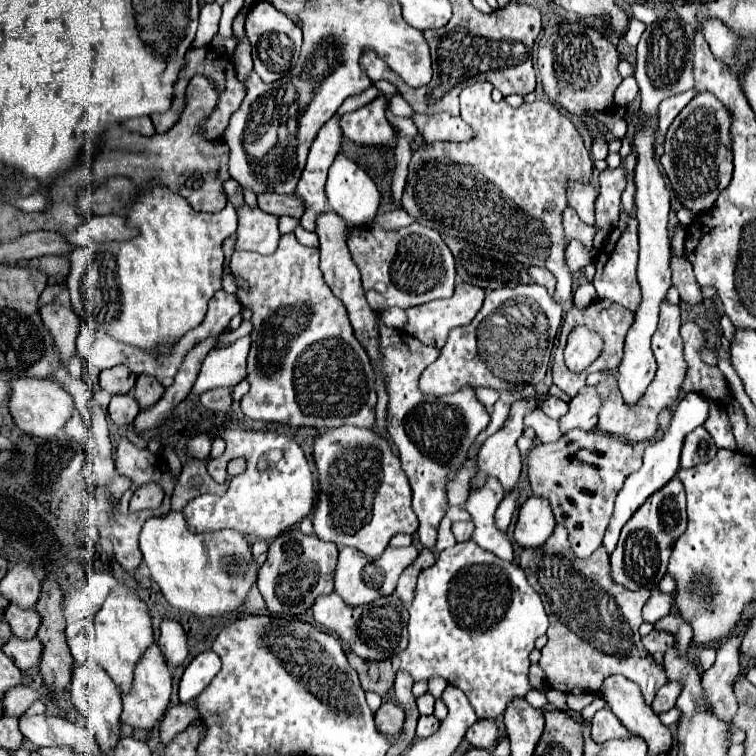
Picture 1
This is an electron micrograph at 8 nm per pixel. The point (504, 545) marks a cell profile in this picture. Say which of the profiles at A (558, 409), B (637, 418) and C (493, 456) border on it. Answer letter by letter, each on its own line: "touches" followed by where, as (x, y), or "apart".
A: apart
B: apart
C: touches (498, 482)

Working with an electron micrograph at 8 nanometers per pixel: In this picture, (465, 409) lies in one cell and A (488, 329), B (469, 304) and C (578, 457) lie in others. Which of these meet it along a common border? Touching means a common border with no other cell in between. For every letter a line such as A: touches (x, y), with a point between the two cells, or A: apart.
A: touches (433, 394)
B: touches (420, 340)
C: apart

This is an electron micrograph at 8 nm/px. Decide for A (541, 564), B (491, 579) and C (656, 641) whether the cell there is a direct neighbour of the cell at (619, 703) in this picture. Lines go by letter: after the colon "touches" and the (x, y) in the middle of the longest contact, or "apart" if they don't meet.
A: touches (632, 682)
B: apart
C: apart

